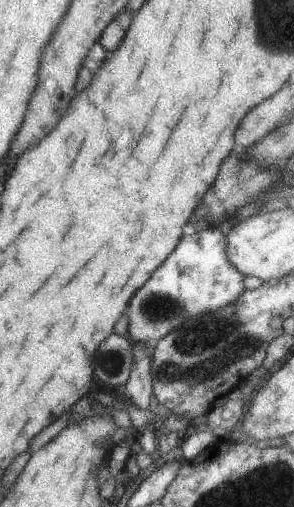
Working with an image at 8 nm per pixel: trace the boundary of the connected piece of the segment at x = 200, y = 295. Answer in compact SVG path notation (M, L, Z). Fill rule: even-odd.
M218 228L194 231L191 235L182 235L176 248L168 253L166 260L152 272L152 276L138 288L130 302L128 302L127 335L130 342L154 343L171 330L179 327L185 320L194 316L203 315L205 312L215 311L224 305L230 304L244 291L243 276L234 268L225 255L225 236Z

